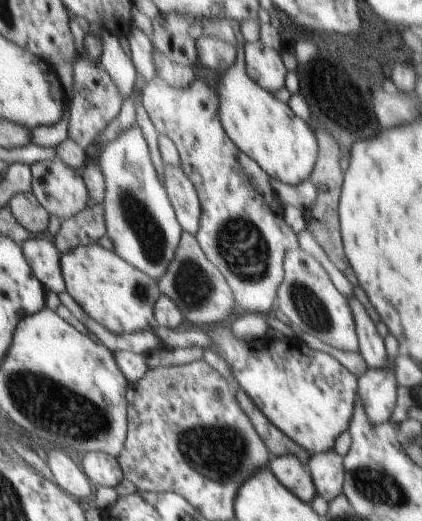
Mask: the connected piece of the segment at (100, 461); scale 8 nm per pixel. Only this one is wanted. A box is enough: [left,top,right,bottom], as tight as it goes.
[82,452,123,487]

